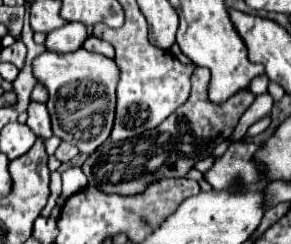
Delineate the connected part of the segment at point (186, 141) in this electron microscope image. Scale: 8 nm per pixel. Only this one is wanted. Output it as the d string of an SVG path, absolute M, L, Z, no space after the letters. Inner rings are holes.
M196 68L196 72L192 74L190 98L156 130L148 130L124 142L106 140L100 148L96 148L96 152L92 152L82 164L82 172L88 178L88 186L100 188L100 192L108 194L134 196L144 192L144 188L148 188L148 184L156 180L182 178L196 162L210 156L214 146L224 142L234 132L238 120L256 96L250 90L242 90L222 106L216 106L208 100L208 80L208 68Z

